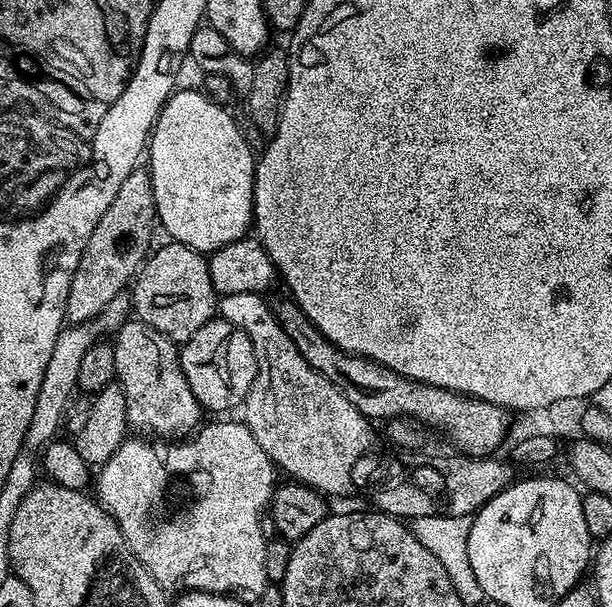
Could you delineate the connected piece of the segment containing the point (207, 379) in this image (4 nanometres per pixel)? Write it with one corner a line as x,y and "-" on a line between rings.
213,317
190,341
182,344
179,353
182,373
205,412
239,408
248,398
256,376
254,345
250,345
250,337
230,321

